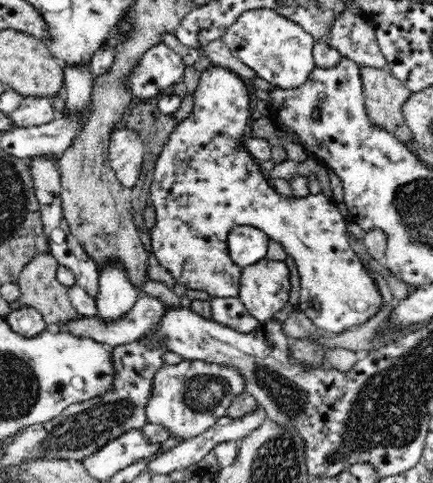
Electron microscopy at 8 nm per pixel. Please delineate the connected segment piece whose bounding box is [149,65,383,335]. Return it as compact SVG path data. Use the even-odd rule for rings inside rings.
M213 65L206 70L201 72L201 78L194 95L194 105L191 113L182 122L176 124L172 134L168 136L168 140L156 160L154 179L151 184L151 198L150 203L155 208L156 220L154 226L149 231L151 235L151 252L154 254L154 258L158 260L160 266L164 266L170 274L172 274L175 282L183 284L187 289L203 290L208 293L212 298L226 298L226 297L239 297L239 280L241 279L241 268L232 262L227 249L227 236L230 231L237 226L251 226L258 228L262 232L268 235L268 238L274 239L274 241L280 243L286 254L292 256L294 259L300 278L300 301L297 309L304 312L308 319L314 322L314 325L321 329L324 333L334 335L342 334L347 332L350 328L361 326L362 324L368 323L382 308L383 308L383 297L378 290L378 285L372 277L372 273L364 267L362 260L356 255L356 252L350 247L350 240L348 239L349 234L346 230L346 221L340 213L337 203L332 199L326 197L323 193L316 195L309 194L305 197L288 198L276 193L276 189L268 179L267 174L263 172L258 166L258 162L252 158L241 146L241 142L249 138L249 124L251 123L251 113L254 109L254 97L252 86L250 86L247 80L243 79L237 73L234 73L231 69Z

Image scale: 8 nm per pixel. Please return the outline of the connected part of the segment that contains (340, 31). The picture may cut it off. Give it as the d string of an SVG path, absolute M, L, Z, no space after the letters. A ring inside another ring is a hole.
M350 10L336 16L324 41L338 49L342 57L349 58L360 66L389 71L374 29Z

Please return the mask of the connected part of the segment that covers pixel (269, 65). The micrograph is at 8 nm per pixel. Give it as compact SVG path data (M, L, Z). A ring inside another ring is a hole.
M269 8L242 12L226 29L222 39L236 58L240 58L257 76L276 87L298 88L317 67L313 59L316 39L299 24Z

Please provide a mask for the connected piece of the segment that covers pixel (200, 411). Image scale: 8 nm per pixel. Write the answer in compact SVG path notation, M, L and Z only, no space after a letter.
M183 360L174 366L165 365L156 372L152 396L146 404L148 423L161 424L171 431L171 438L188 442L209 430L227 410L232 400L244 392L241 372L231 366L209 364L202 360Z

